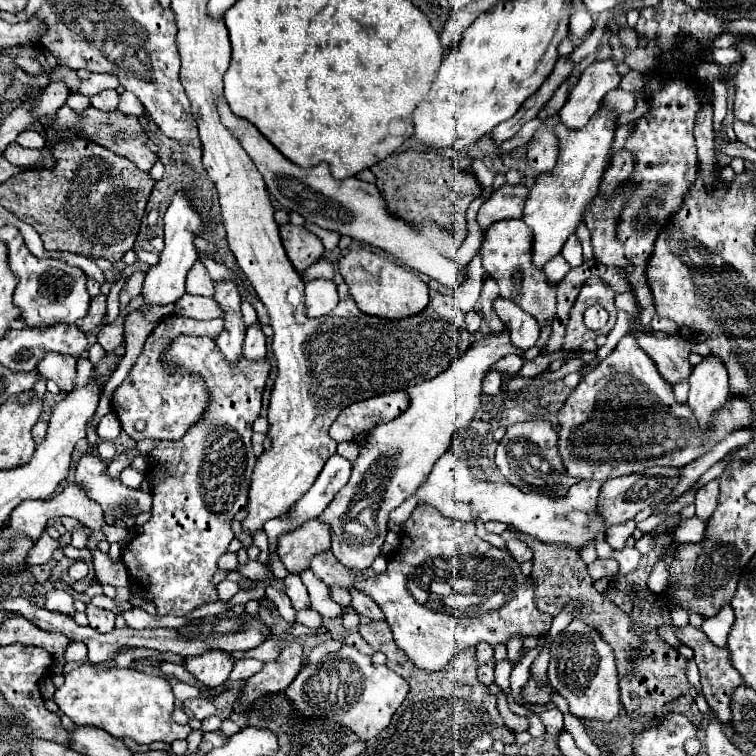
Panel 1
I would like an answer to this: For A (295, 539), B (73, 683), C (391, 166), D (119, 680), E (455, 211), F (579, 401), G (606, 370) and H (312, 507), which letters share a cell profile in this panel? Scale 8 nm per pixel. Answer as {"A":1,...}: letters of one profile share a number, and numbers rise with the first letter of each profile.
{"A":1,"B":2,"C":3,"D":2,"E":3,"F":4,"G":4,"H":5}

